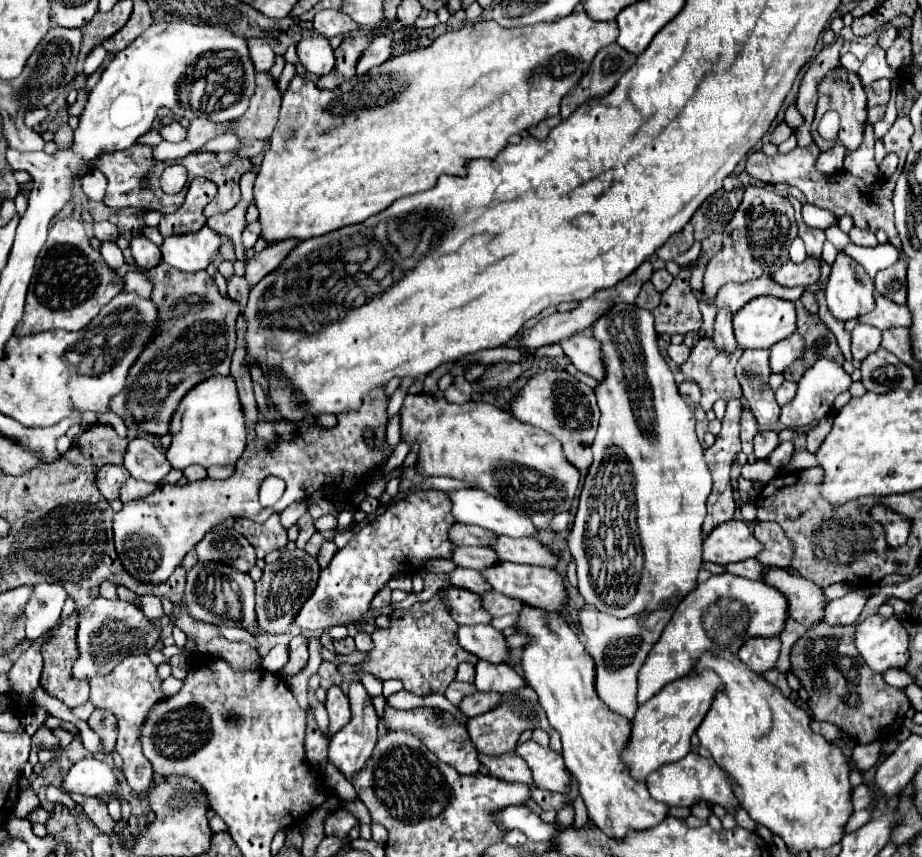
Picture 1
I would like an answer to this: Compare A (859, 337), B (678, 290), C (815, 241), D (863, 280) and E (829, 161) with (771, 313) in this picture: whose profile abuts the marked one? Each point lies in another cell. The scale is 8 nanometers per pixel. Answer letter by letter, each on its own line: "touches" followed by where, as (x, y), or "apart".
A: apart
B: apart
C: apart
D: apart
E: apart

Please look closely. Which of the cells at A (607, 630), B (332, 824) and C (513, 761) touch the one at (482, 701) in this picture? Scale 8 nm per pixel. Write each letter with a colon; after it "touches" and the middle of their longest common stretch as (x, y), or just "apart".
A: apart
B: apart
C: apart

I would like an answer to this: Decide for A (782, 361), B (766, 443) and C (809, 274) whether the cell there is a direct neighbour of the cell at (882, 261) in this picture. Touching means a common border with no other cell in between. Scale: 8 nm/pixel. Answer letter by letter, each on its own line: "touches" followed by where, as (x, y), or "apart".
A: apart
B: apart
C: apart

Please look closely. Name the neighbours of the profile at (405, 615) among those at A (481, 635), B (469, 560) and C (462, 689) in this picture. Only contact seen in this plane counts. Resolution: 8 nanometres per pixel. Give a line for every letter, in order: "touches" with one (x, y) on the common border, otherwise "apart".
A: touches (462, 646)
B: apart
C: touches (447, 686)

